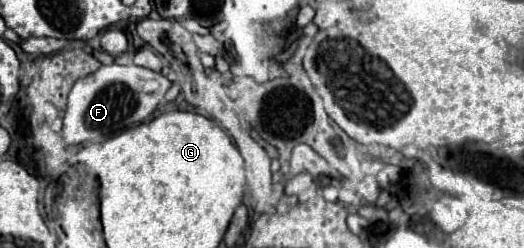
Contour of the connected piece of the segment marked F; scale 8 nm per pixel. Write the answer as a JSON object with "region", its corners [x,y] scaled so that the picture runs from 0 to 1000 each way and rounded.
{"region":[[[193,266],[185,290],[151,315],[135,355],[120,468],[120,565],[135,589],[158,573],[197,573],[288,468],[323,355],[326,331],[311,298],[273,266]]]}

